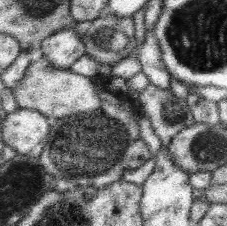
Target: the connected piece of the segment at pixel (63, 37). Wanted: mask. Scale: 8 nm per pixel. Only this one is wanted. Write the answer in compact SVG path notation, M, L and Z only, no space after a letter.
M71 28L50 36L43 43L42 49L44 56L48 57L54 66L64 69L72 68L88 53L83 37Z

